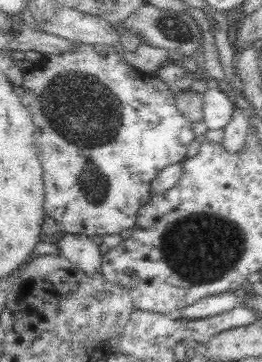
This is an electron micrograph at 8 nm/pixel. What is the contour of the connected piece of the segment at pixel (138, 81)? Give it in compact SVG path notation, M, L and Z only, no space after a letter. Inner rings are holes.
M76 42L75 49L70 52L60 54L50 54L35 64L35 70L24 74L23 87L24 95L20 96L20 101L32 118L34 124L35 146L38 148L38 159L43 167L43 184L45 187L45 200L43 203L46 214L53 217L59 224L62 232L86 234L90 237L112 233L122 233L124 229L132 229L136 223L139 209L150 201L151 183L157 173L167 168L169 165L184 161L188 145L194 140L192 122L178 111L175 104L175 96L170 88L159 76L152 76L139 69L134 69L128 62L121 61L114 46L110 45L86 45Z

